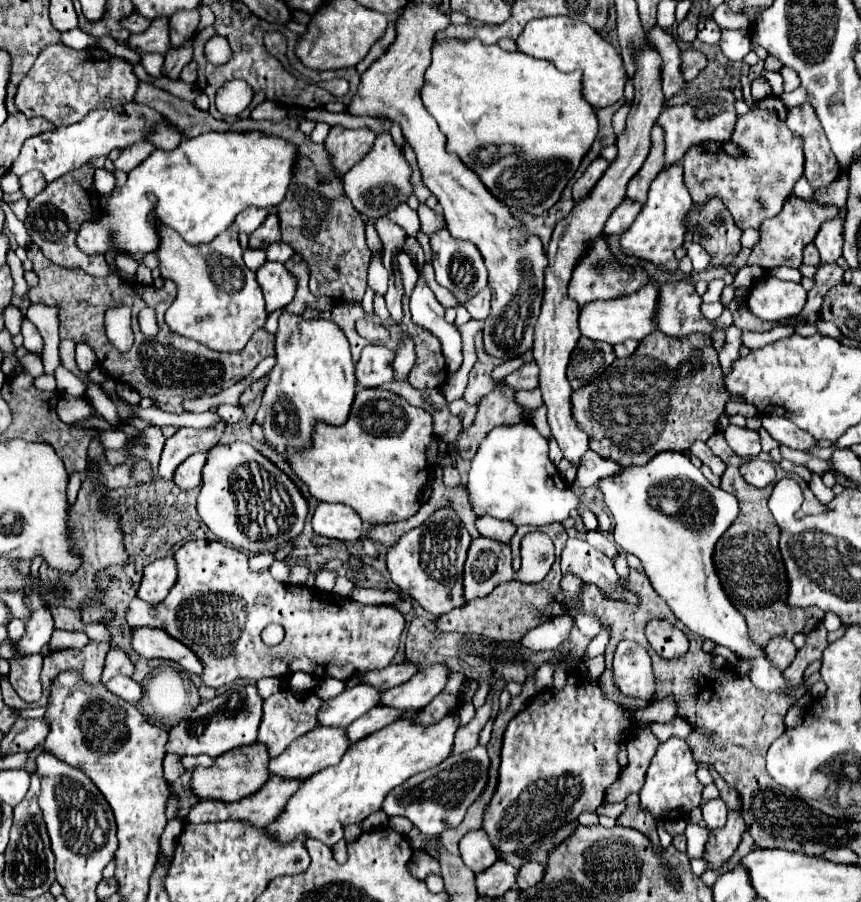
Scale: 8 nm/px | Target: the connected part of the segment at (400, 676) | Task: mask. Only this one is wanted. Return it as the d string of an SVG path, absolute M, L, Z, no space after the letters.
M400 662L400 664L390 664L388 668L382 668L382 670L368 672L362 678L362 682L364 684L372 684L372 686L382 688L382 690L388 690L388 688L394 688L394 686L410 680L416 672L418 672L416 664L412 664L412 662Z

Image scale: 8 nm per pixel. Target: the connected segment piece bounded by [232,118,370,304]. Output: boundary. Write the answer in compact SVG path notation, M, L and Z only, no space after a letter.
M248 118L240 124L232 124L232 130L236 128L276 134L298 146L298 164L292 184L284 202L276 208L280 216L282 242L290 244L292 250L308 264L310 292L314 296L328 296L334 302L358 304L366 292L366 270L370 262L364 218L350 200L346 200L346 194L342 194L342 176L338 176L338 172L330 172L330 154L326 152L326 146L314 144L310 136L298 128L298 122L290 118L278 124Z

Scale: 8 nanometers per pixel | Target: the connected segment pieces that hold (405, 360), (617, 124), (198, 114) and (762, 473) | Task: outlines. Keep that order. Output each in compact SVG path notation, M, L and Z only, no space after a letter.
M404 336L398 350L396 350L396 360L394 360L394 368L396 368L396 378L394 380L406 380L410 368L416 362L416 352L414 352L414 340L410 336Z
M625 101L612 118L613 130L617 136L620 135L625 129L626 119L630 111L630 106L631 103Z
M140 82L134 100L160 112L166 120L170 120L188 138L198 136L208 130L224 130L220 120L214 120L204 110L196 108L194 102L186 102L182 98L176 98L170 92L156 88L148 82Z
M754 458L754 460L750 460L748 464L744 464L742 468L740 468L740 472L742 472L742 476L748 480L748 482L752 482L754 486L768 486L770 482L774 482L774 478L776 478L776 472L774 472L774 466L770 464L770 462L764 462L764 460L758 460L758 458Z

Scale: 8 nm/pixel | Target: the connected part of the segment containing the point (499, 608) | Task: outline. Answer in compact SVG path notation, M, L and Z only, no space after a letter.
M550 570L548 576L538 584L524 584L518 580L500 584L488 596L468 602L466 608L454 608L454 612L436 618L436 626L444 632L472 632L490 640L520 642L520 638L530 632L530 628L544 624L550 616L562 616L566 612L570 612L570 604L566 602L560 588L560 570Z

